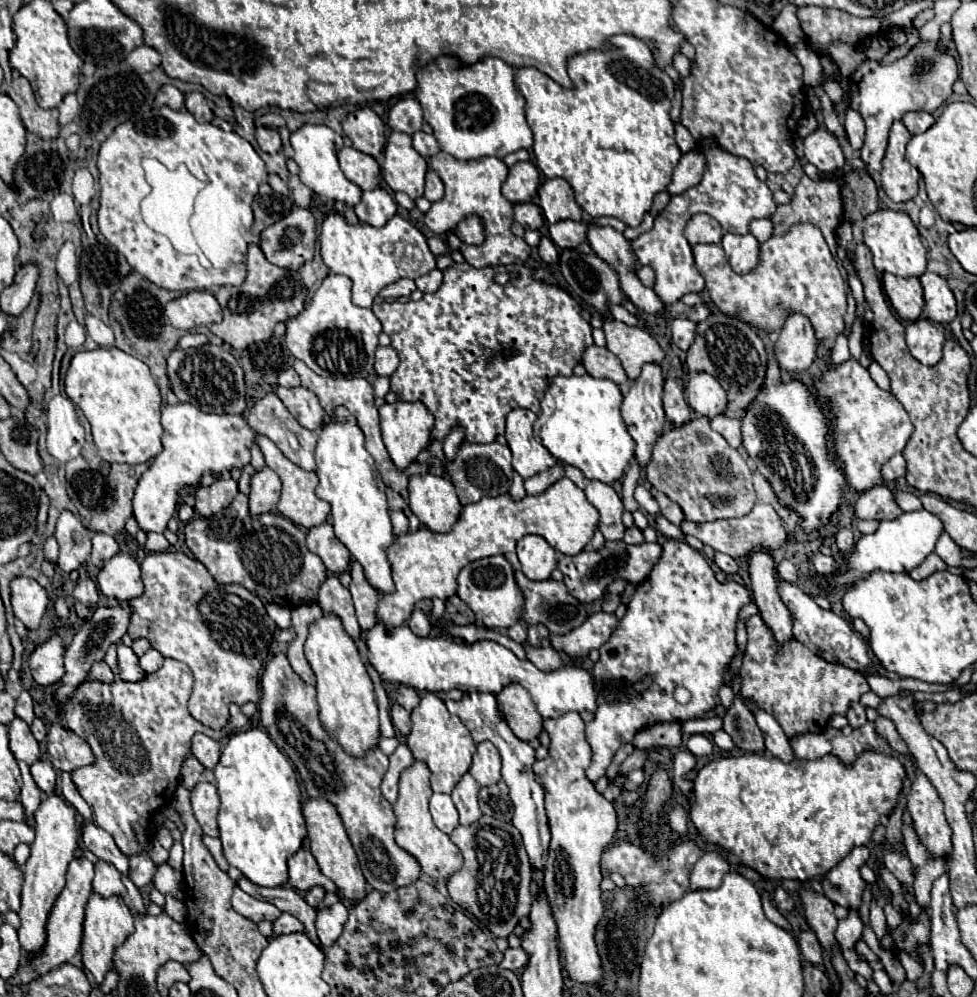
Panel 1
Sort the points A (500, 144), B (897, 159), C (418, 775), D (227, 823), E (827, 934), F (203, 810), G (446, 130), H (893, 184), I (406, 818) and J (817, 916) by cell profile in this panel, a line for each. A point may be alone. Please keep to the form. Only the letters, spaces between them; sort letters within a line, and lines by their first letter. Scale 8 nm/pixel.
A G
B H
C I
D
E J
F

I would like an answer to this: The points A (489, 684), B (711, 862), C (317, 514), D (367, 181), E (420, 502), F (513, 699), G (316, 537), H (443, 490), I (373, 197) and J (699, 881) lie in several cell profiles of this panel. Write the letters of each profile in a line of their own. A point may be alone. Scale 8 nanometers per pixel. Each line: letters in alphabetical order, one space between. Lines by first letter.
A
B J
C
D
E H
F
G
I

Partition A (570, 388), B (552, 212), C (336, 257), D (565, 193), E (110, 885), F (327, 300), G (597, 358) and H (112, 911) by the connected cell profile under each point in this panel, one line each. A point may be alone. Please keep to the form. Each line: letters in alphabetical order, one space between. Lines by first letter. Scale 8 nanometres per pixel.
A
B D
C
E
F
G
H

